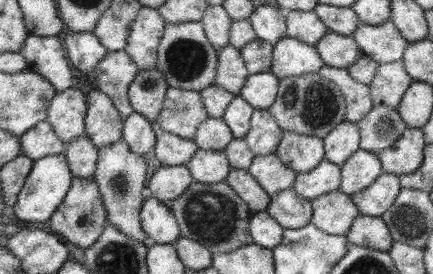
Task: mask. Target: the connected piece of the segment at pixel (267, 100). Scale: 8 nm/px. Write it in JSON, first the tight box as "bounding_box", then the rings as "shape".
{"bounding_box":[240,72,281,109],"shape":[[[272,72],[250,74],[240,95],[254,108],[270,109],[278,97],[281,78]]]}

